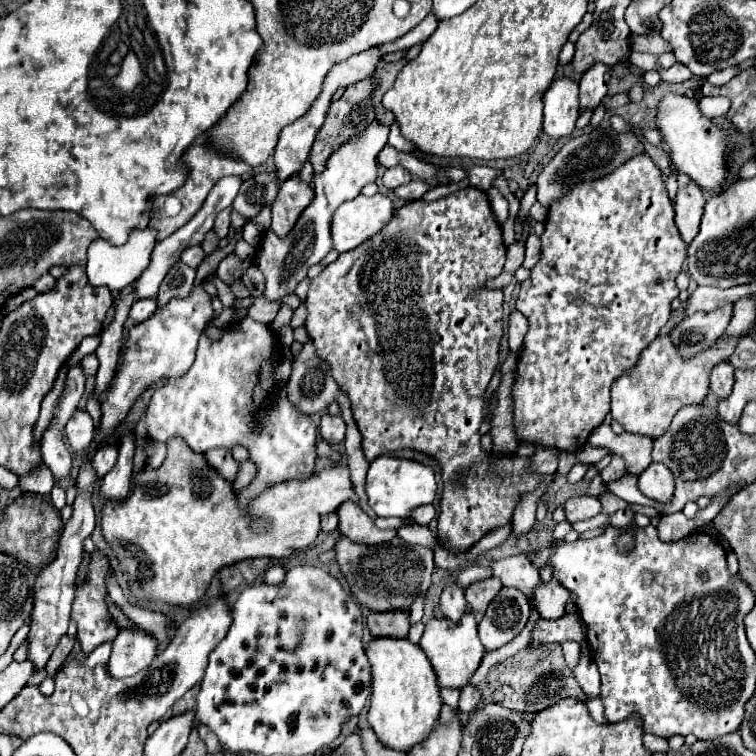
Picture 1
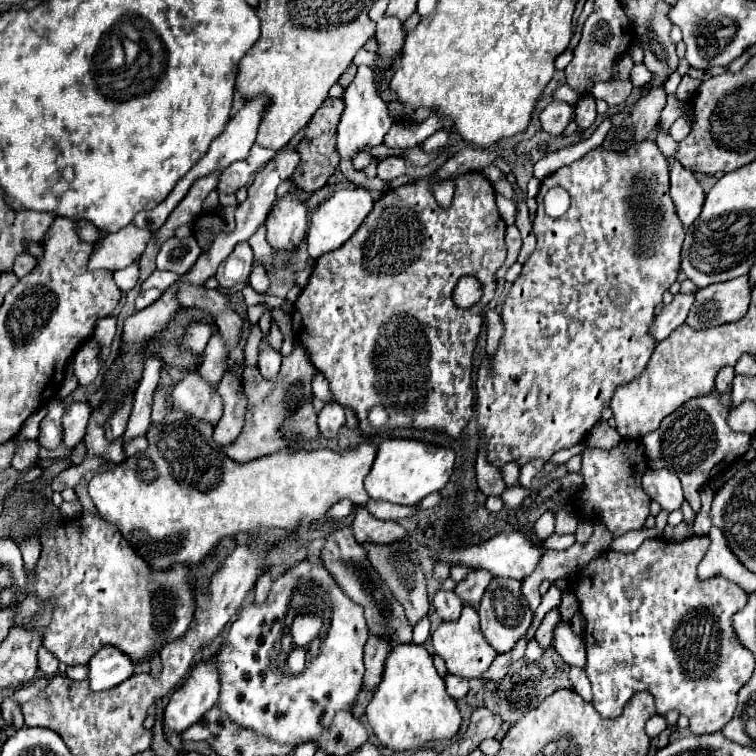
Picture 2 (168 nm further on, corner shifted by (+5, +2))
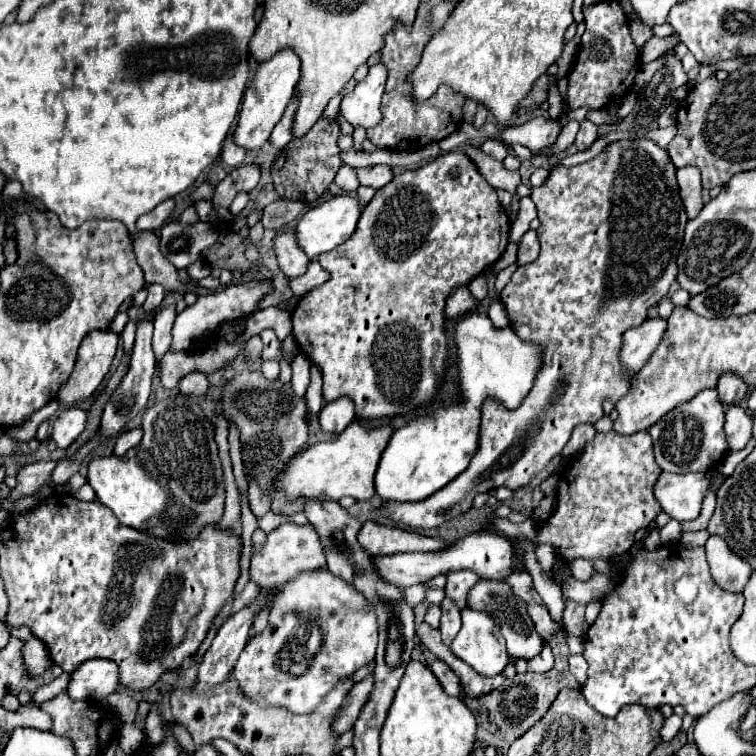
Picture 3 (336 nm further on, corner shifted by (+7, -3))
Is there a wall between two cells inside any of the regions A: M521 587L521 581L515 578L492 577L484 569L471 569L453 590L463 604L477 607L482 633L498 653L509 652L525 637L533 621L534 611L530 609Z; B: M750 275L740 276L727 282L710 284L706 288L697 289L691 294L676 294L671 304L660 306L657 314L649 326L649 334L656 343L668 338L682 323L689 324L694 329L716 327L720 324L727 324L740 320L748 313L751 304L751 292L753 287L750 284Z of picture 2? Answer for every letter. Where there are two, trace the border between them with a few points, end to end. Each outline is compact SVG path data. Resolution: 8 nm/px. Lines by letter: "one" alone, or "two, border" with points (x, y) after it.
A: two, border (492, 577), (481, 595), (477, 606)
B: two, border (694, 292), (693, 304), (688, 310), (685, 322)

